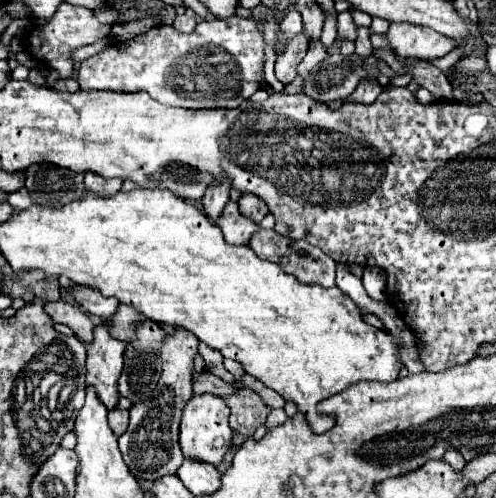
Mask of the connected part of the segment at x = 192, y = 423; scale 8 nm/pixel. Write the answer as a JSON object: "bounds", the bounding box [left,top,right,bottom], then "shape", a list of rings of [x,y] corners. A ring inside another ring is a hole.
{"bounds":[180,393,234,467],"shape":[[[210,393],[194,395],[190,403],[184,407],[184,415],[180,423],[180,447],[184,457],[218,467],[224,459],[226,449],[230,447],[230,439],[234,433],[228,425],[228,415],[230,415],[230,409],[226,407],[222,397],[216,397]]]}

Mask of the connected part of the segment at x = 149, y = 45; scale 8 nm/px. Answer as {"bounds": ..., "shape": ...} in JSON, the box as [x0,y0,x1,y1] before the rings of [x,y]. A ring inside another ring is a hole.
{"bounds":[78,15,264,109],"shape":[[[238,15],[230,19],[202,21],[192,33],[180,33],[174,27],[156,25],[148,33],[138,35],[130,41],[120,41],[108,45],[98,55],[84,59],[78,71],[78,83],[82,91],[102,89],[102,91],[146,91],[158,103],[184,109],[218,109],[218,107],[238,107],[242,101],[250,99],[254,91],[260,89],[258,79],[262,77],[262,57],[264,39],[258,31],[254,19],[242,19]]]}

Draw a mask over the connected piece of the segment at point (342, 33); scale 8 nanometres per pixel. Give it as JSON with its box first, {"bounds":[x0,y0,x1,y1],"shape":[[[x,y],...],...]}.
{"bounds":[336,11,358,41],"shape":[[[342,11],[342,13],[338,13],[338,25],[336,25],[336,29],[338,29],[338,41],[356,41],[356,37],[358,37],[358,27],[356,27],[356,23],[352,21],[352,15],[350,15],[350,11]]]}

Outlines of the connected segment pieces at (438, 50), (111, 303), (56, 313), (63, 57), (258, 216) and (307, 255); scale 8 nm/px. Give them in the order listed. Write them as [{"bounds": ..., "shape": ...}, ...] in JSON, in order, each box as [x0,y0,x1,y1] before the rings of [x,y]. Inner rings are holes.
[{"bounds":[386,23,456,59],"shape":[[[390,23],[386,39],[398,57],[436,59],[444,57],[456,47],[452,39],[438,35],[434,29],[410,23]]]},{"bounds":[68,285,120,319],"shape":[[[80,285],[70,287],[68,293],[74,297],[74,301],[85,312],[99,316],[102,319],[110,319],[114,315],[114,311],[118,309],[118,305],[120,305],[120,301],[116,297],[104,297],[100,291],[80,287]]]},{"bounds":[46,301,94,345],"shape":[[[54,301],[54,303],[46,305],[46,313],[54,319],[54,323],[68,325],[76,333],[76,337],[80,341],[84,341],[86,345],[92,343],[94,325],[92,325],[90,317],[86,317],[86,313],[78,305],[72,305],[66,301]]]},{"bounds":[32,3,110,79],"shape":[[[60,3],[60,7],[56,9],[56,13],[52,15],[50,21],[46,21],[40,29],[36,29],[36,37],[32,41],[40,43],[38,51],[34,51],[32,55],[40,61],[46,61],[52,69],[56,69],[60,73],[62,79],[70,77],[74,71],[74,61],[72,61],[72,51],[78,47],[86,47],[96,43],[98,39],[106,37],[110,33],[110,25],[102,25],[96,15],[86,9],[86,7],[74,7],[70,3]]]},{"bounds":[238,193,268,223],"shape":[[[244,193],[244,195],[240,197],[238,205],[240,205],[240,213],[242,213],[244,217],[252,219],[254,223],[260,223],[260,221],[268,215],[266,203],[264,203],[262,199],[258,199],[256,195],[252,195],[252,193]]]},{"bounds":[250,229,336,287],"shape":[[[258,229],[250,239],[250,247],[260,259],[266,259],[266,261],[272,261],[272,263],[280,265],[286,273],[294,275],[302,283],[316,283],[316,285],[322,285],[322,287],[334,287],[336,285],[336,281],[334,281],[336,279],[336,263],[334,263],[334,259],[330,259],[318,247],[312,247],[306,241],[294,241],[294,239],[284,237],[284,235],[276,233],[276,231]]]}]

